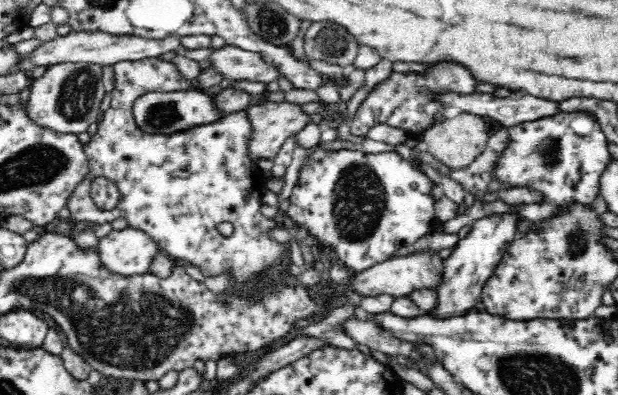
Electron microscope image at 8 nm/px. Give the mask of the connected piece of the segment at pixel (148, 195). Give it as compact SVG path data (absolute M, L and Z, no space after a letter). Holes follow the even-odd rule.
M159 58L122 61L114 67L114 88L110 91L110 108L103 113L103 118L91 140L84 144L90 166L90 175L108 177L117 183L121 191L120 203L112 210L101 210L89 197L89 179L81 181L70 196L66 208L70 217L80 223L110 223L114 219L126 219L130 228L146 232L154 244L178 262L197 264L205 277L218 275L225 270L231 271L231 285L240 286L241 281L248 281L264 275L263 272L285 257L285 244L280 244L269 237L268 229L281 224L280 219L268 219L260 213L260 197L269 189L269 180L258 170L256 163L250 160L246 152L246 139L250 135L250 122L246 112L241 111L216 121L199 125L186 131L177 131L168 135L149 134L142 131L132 117L132 101L138 93L145 90L186 90L193 89L194 83L185 78L174 63ZM232 223L233 233L224 236L218 225Z

